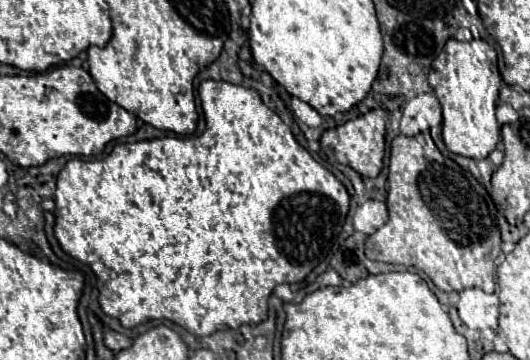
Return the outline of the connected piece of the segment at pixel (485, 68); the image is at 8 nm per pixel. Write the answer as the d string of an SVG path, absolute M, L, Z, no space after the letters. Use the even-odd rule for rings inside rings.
M448 40L442 54L432 62L428 82L442 104L442 138L450 152L482 160L500 142L500 124L494 112L502 78L496 66L496 50L484 40Z

